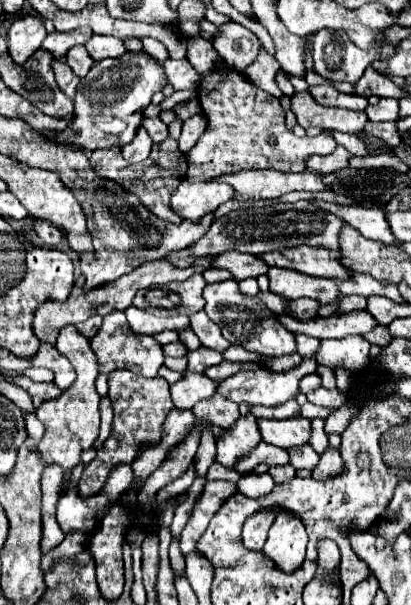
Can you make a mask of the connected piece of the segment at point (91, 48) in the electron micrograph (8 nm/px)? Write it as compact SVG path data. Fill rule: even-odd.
M93 35L85 43L85 49L95 61L103 61L109 57L121 57L125 53L123 40L115 39L115 37L101 37L101 35Z

